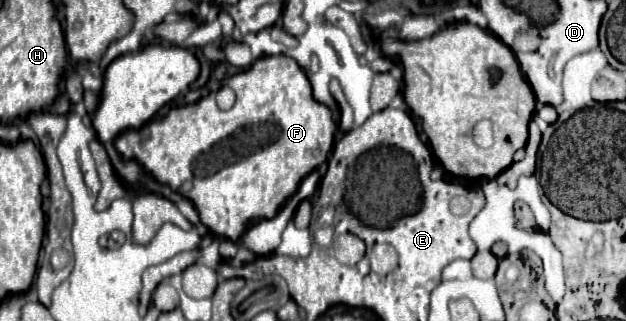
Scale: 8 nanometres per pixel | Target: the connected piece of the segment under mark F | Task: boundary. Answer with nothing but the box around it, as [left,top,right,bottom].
[114,55,336,241]

